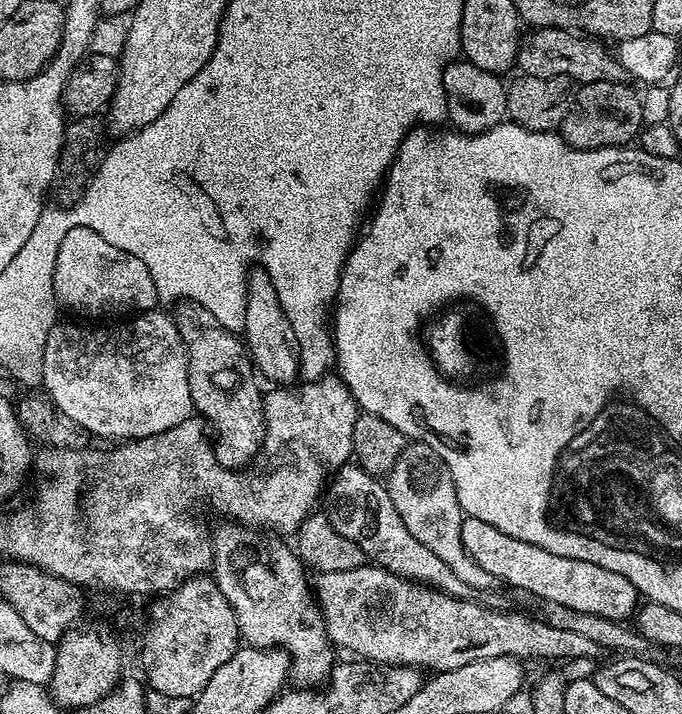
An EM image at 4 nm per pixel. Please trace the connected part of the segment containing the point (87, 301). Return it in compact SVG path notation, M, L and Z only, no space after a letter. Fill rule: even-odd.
M75 228L66 234L62 246L58 246L58 254L54 262L54 295L61 309L69 308L80 316L112 316L115 312L139 314L151 312L157 307L156 283L150 278L150 270L134 254L126 254L126 250L118 250L118 246L110 246L106 238L94 234L89 228Z

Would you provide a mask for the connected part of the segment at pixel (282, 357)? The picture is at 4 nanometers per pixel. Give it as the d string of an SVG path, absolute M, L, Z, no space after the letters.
M259 266L253 267L248 273L248 293L246 294L242 339L257 373L265 381L267 381L266 379L273 380L271 382L273 385L284 386L288 384L287 380L297 379L300 371L300 358L296 335L286 314L282 312L274 284L270 282L269 275Z

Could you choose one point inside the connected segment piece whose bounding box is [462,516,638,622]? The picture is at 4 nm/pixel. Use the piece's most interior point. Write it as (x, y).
(581, 585)

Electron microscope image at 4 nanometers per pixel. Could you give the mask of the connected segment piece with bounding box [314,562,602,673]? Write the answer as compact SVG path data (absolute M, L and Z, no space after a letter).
M371 562L354 570L315 573L314 599L329 641L337 649L352 652L348 654L353 657L381 666L432 668L433 673L438 673L458 670L458 666L486 658L512 656L521 662L567 662L578 658L596 660L602 652L598 642L586 638L586 634L558 630L558 626L550 626L547 620L535 615L499 612L475 604L472 598L459 600L426 584L405 580Z

